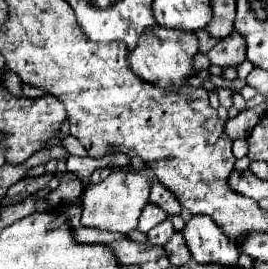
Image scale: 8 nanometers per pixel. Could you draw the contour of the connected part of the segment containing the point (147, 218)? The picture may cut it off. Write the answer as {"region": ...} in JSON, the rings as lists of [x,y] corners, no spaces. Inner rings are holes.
{"region":[[[145,205],[145,209],[141,211],[141,217],[139,217],[139,225],[137,225],[137,229],[141,231],[141,233],[147,233],[149,229],[153,229],[155,225],[159,225],[161,221],[165,221],[167,219],[167,215],[165,215],[165,211],[161,211],[157,205]]]}

